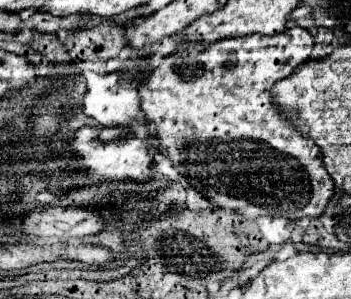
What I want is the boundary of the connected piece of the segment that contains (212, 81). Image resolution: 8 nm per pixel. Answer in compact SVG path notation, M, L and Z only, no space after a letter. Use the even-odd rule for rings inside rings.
M293 26L281 34L275 34L275 36L261 36L261 34L251 34L249 38L229 38L225 42L215 42L213 46L209 46L207 50L203 50L201 46L187 46L185 50L181 50L179 54L173 54L173 56L167 56L163 58L163 64L153 70L149 74L149 78L139 84L139 98L143 100L141 102L141 110L145 114L145 118L149 120L149 124L155 126L157 130L157 140L159 144L165 148L169 160L173 162L173 166L197 188L201 190L201 194L205 194L217 208L223 208L223 210L237 210L239 214L243 214L245 218L257 218L257 216L273 216L273 214L279 214L279 216L287 216L287 218L317 218L323 214L323 210L327 208L329 200L333 198L333 192L335 192L335 184L331 180L331 176L327 174L325 166L323 166L323 156L321 156L321 148L309 140L309 136L303 136L285 116L285 112L277 110L277 106L273 106L273 94L271 94L271 88L275 82L287 78L299 64L307 62L309 56L311 56L311 50L313 50L313 36L299 28L299 26ZM225 52L235 52L235 62L229 64L229 56Z

